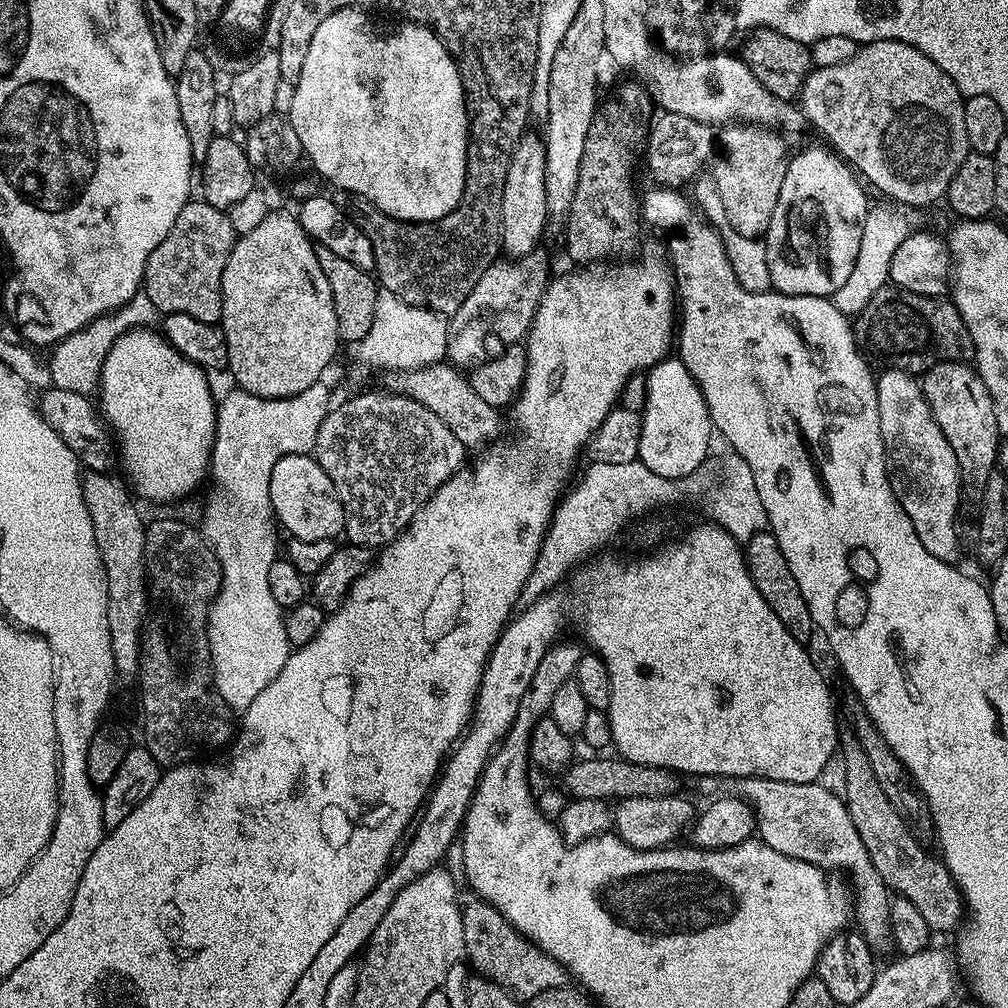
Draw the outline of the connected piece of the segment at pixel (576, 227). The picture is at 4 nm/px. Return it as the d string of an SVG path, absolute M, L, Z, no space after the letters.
M631 83L620 88L621 105L612 104L604 116L603 112L594 116L586 136L577 193L566 217L568 229L564 232L568 256L576 266L596 266L601 262L631 257L636 248L636 235L642 229L638 219L638 192L636 196L632 189L632 171L636 168L636 147L639 144L641 147L646 140L640 119L654 108L654 104L643 84Z

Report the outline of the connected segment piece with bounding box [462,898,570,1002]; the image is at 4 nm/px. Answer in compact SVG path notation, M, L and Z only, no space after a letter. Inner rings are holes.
M472 898L462 908L464 927L464 956L481 977L492 980L497 986L511 993L516 1000L527 1002L542 990L563 988L569 983L570 974L550 954L546 954L533 940L527 940L501 912L485 900Z

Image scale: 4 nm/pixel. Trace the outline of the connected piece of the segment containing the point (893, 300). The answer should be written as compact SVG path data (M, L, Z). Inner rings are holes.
M895 286L882 287L870 298L869 304L855 317L854 331L857 341L862 342L869 353L872 351L881 360L881 365L913 374L928 372L942 362L967 364L976 354L970 330L966 330L966 322L962 322L962 314L958 314L951 299L914 294L910 290L902 290Z

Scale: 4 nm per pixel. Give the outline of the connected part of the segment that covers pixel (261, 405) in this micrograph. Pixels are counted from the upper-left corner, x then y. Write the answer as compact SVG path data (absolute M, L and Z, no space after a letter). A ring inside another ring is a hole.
M315 384L302 390L302 394L281 400L258 398L239 386L232 386L218 400L216 436L212 439L210 461L210 476L211 479L216 479L216 493L204 508L202 535L216 551L222 570L222 582L208 615L206 639L208 659L212 665L212 683L236 714L243 713L250 702L254 702L254 698L258 698L258 694L262 694L262 690L266 690L266 686L270 686L270 682L278 678L278 670L282 670L282 666L286 666L288 661L290 645L284 625L285 609L274 602L269 589L269 569L278 559L278 521L270 502L270 474L274 474L274 466L278 466L282 458L290 454L306 456L315 449L318 426L322 426L334 404L326 384Z

